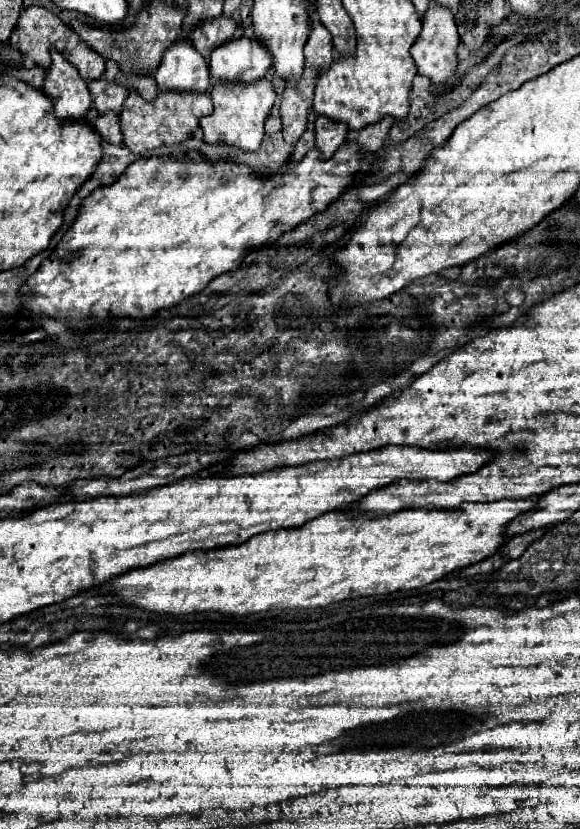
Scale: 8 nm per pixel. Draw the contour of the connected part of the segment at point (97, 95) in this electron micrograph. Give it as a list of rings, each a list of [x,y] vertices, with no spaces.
[[[96,79],[92,83],[88,83],[92,99],[94,99],[94,107],[98,109],[98,113],[120,113],[124,99],[128,97],[128,89],[124,85],[112,85],[110,81],[104,79]]]

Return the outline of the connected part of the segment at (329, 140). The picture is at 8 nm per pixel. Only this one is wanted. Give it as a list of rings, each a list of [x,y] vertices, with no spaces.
[[[316,117],[316,149],[320,149],[326,159],[330,159],[346,141],[346,133],[348,125],[340,121],[328,121],[328,117]]]

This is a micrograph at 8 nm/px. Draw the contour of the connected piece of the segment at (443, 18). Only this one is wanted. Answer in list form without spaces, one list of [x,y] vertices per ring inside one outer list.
[[[430,3],[428,13],[424,13],[424,17],[422,17],[422,31],[410,49],[410,53],[416,61],[418,73],[426,75],[432,83],[442,83],[448,77],[452,77],[458,67],[458,59],[456,59],[458,43],[460,43],[460,37],[458,37],[456,23],[454,23],[450,9],[436,9],[436,5]]]

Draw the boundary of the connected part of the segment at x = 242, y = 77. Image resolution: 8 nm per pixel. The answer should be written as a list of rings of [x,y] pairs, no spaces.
[[[238,35],[210,55],[210,75],[214,81],[258,81],[270,65],[272,57],[264,53],[264,45],[256,41],[256,35]]]

